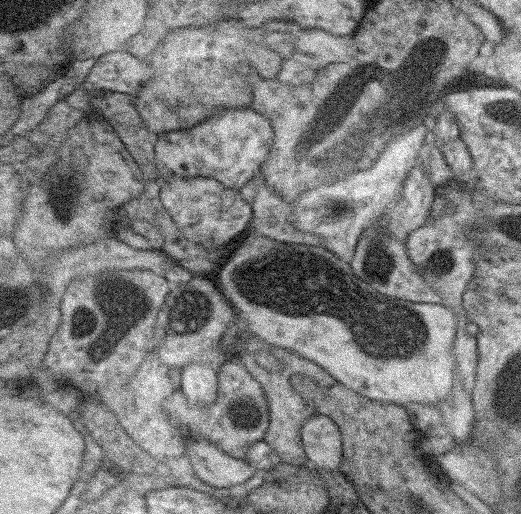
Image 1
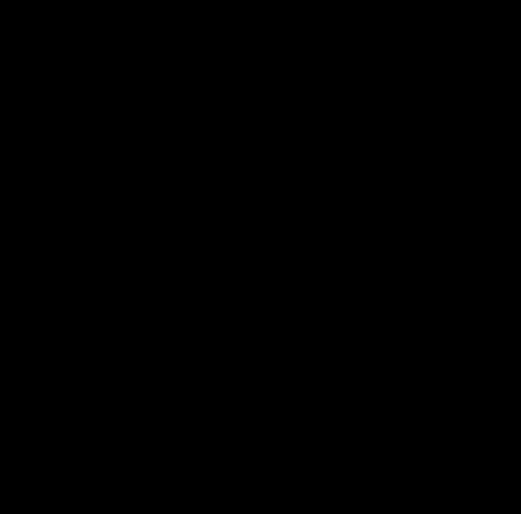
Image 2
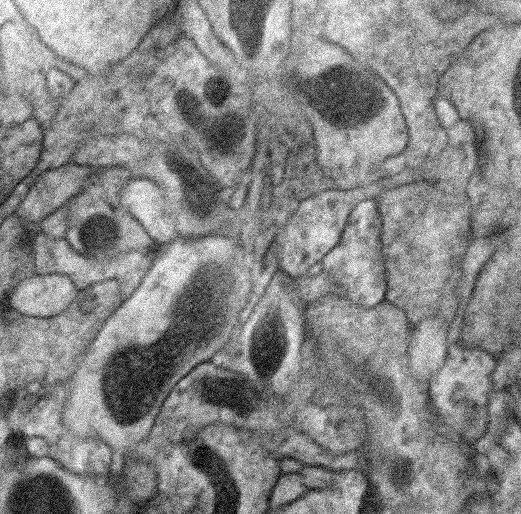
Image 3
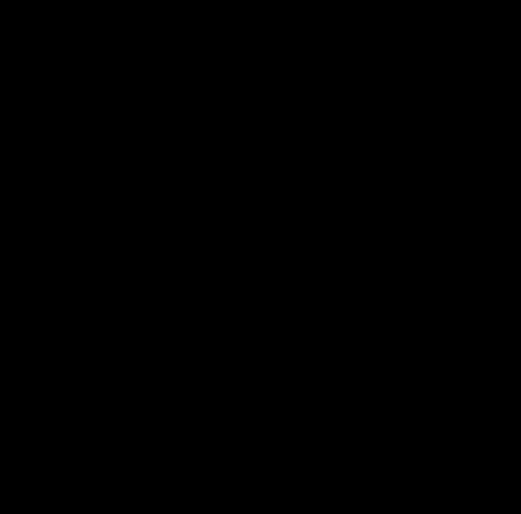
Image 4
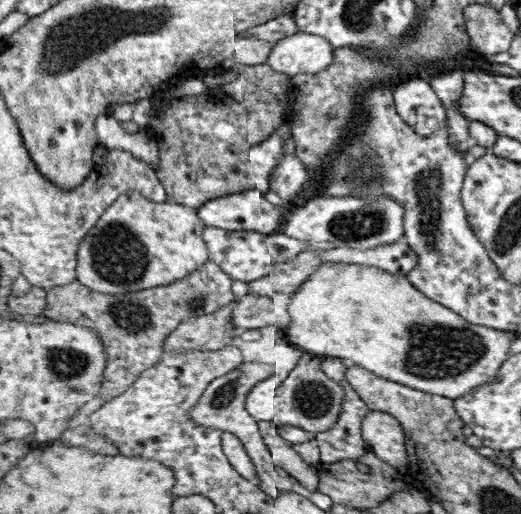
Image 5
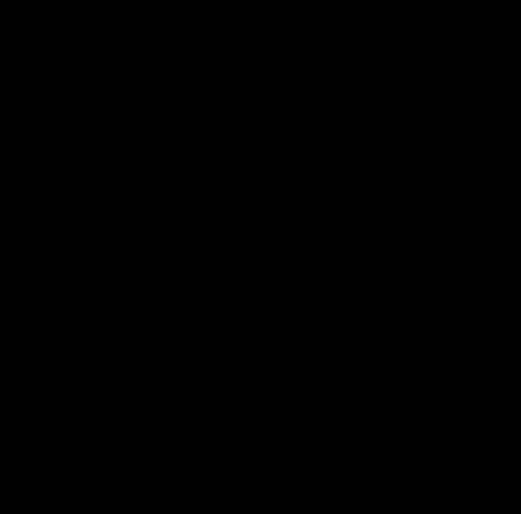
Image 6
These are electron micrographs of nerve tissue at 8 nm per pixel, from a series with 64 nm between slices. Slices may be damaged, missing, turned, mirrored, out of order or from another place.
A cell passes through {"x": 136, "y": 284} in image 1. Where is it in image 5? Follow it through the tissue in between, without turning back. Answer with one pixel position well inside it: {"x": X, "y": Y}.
{"x": 150, "y": 419}

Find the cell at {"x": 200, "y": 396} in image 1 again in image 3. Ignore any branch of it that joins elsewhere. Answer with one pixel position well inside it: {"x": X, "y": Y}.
{"x": 141, "y": 200}

